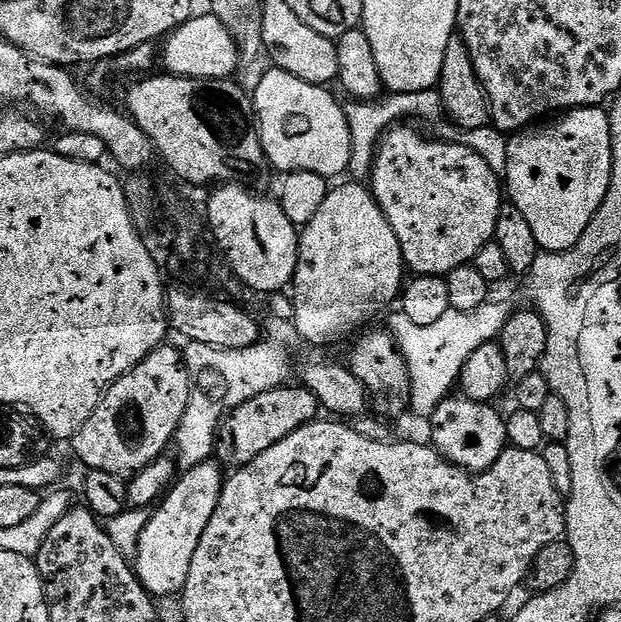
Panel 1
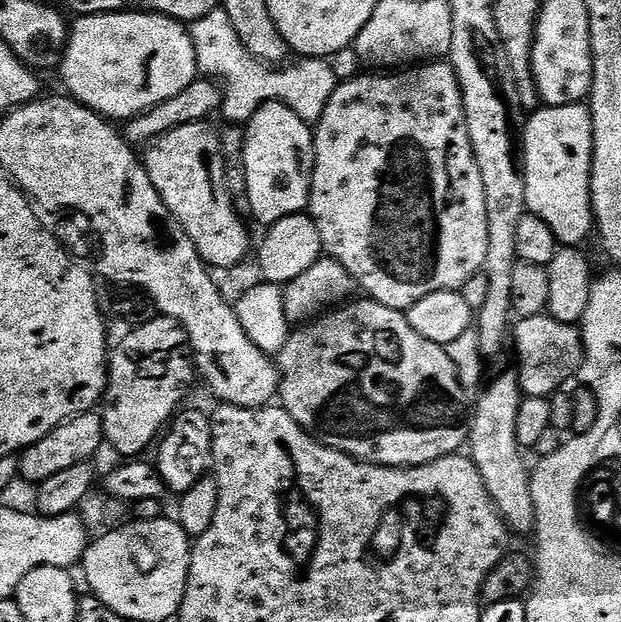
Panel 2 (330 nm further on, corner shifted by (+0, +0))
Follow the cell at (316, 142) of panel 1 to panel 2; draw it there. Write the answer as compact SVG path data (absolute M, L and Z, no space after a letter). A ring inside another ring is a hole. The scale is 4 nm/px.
M277 100L262 105L247 120L244 153L246 186L253 221L267 226L307 209L312 189L313 135L313 129L295 110Z

